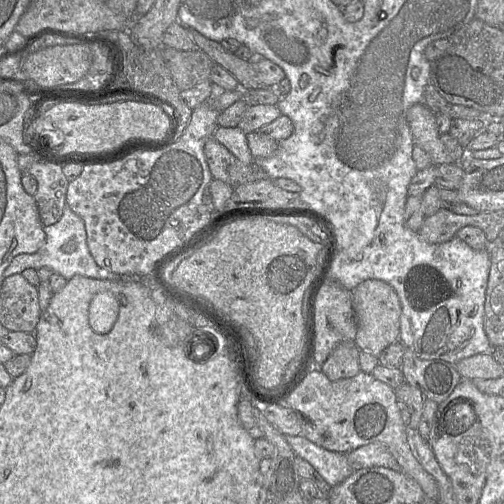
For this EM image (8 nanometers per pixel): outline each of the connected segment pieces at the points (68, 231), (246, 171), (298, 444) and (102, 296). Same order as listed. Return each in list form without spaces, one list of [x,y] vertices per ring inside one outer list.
[[[67,204],[59,221],[50,226],[44,226],[43,230],[46,234],[44,244],[35,253],[22,253],[15,256],[3,273],[4,279],[13,274],[21,274],[27,268],[38,270],[42,267],[50,268],[54,273],[60,274],[66,280],[70,280],[75,275],[100,280],[117,280],[121,278],[121,276],[97,265],[87,245],[84,221]]]
[[[213,137],[205,143],[204,155],[213,179],[225,182],[233,188],[268,178],[254,161],[249,165],[242,163]]]
[[[302,435],[284,437],[295,455],[310,463],[331,488],[354,472],[346,453],[327,450]]]
[[[111,292],[97,293],[89,305],[89,324],[98,334],[106,334],[113,328],[119,312],[116,298]]]

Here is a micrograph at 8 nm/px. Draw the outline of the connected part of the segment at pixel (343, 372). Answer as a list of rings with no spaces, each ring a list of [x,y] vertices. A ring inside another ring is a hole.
[[[355,342],[340,343],[321,366],[321,372],[331,381],[353,378],[360,372],[360,350]]]

